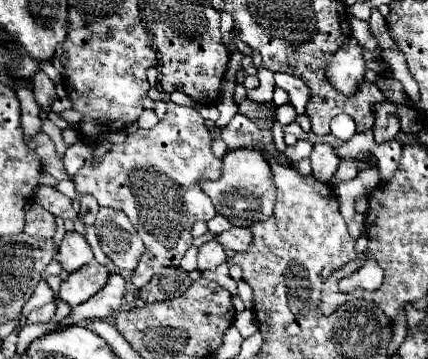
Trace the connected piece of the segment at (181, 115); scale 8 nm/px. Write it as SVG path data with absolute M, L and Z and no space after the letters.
M167 102L167 114L155 128L137 130L135 134L129 134L123 144L113 144L113 148L105 156L101 156L99 164L85 166L75 174L75 188L79 194L91 194L99 202L99 206L111 206L111 208L123 210L127 218L135 224L141 240L145 242L145 254L141 256L131 276L131 284L135 288L143 288L159 268L165 268L165 266L177 268L183 254L193 242L193 236L191 236L193 224L197 220L207 222L217 214L213 208L213 202L199 186L201 180L217 180L221 174L223 162L213 156L211 142L213 142L213 136L205 126L205 120L199 116L195 108Z

